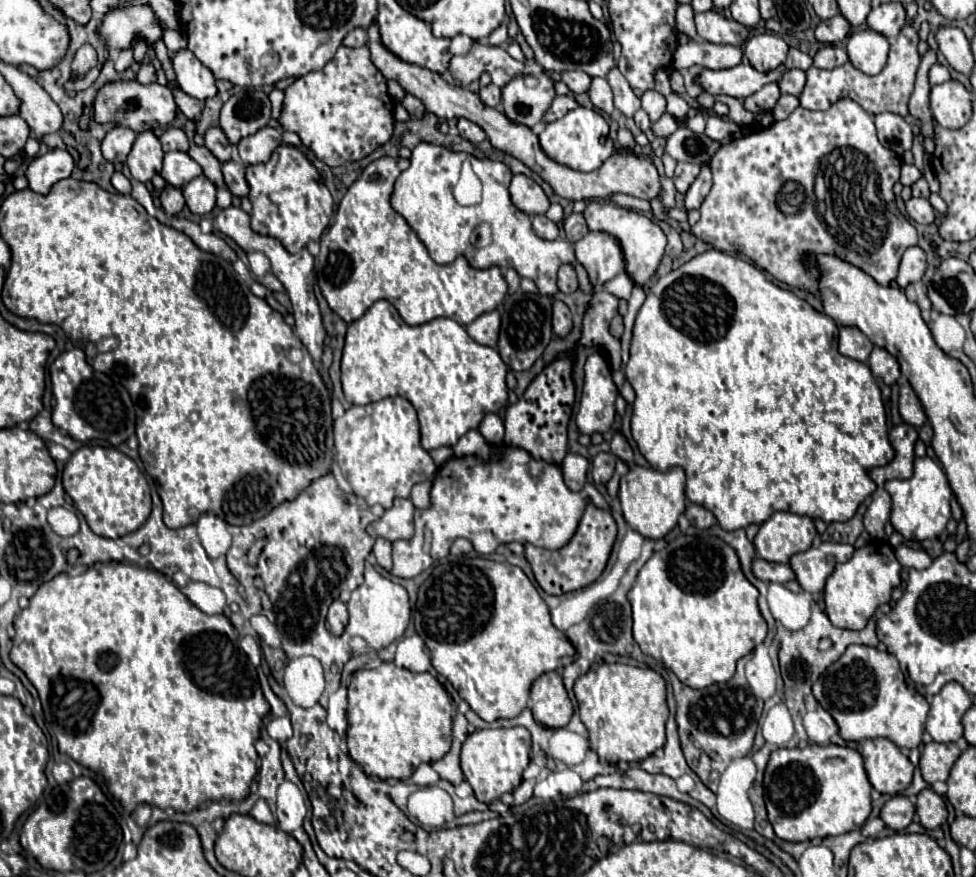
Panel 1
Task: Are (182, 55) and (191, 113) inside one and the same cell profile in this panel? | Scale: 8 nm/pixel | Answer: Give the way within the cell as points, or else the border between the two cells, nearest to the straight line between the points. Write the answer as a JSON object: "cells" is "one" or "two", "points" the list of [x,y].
{"cells":"two","points":[[176,81],[185,94],[204,102]]}

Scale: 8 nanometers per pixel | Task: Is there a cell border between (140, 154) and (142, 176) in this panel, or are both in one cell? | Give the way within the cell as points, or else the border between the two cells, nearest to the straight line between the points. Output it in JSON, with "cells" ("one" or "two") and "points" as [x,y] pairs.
{"cells":"one","points":[[149,172]]}

